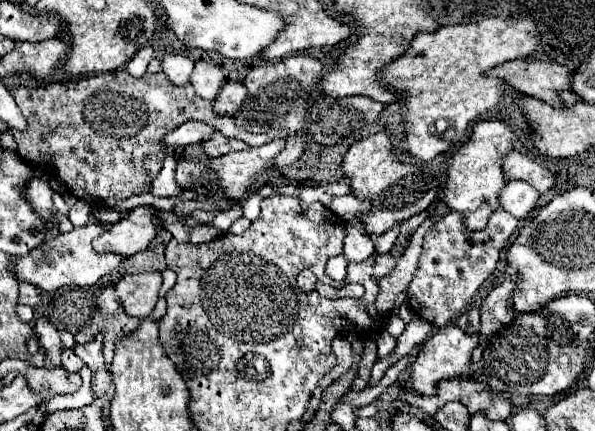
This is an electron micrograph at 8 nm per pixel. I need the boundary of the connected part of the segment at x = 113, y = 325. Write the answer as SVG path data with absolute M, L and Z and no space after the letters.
M106 286L100 296L96 298L96 312L90 320L90 324L86 328L82 328L78 334L74 334L76 342L90 342L94 340L104 328L108 332L130 332L130 330L136 330L140 320L138 318L132 318L132 316L126 316L124 310L122 310L122 304L118 304L118 298L116 298L116 290L114 286Z

